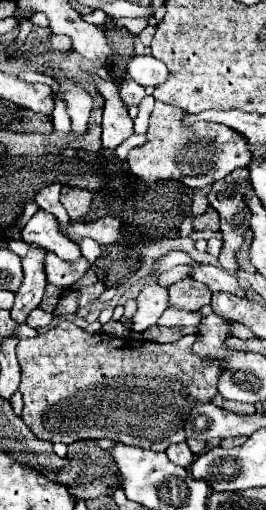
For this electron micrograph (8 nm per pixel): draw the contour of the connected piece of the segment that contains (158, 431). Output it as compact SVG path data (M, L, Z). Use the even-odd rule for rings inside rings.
M62 320L56 328L16 344L18 364L22 368L22 382L18 388L24 394L22 420L36 438L46 442L72 444L76 440L108 438L122 444L164 452L170 444L186 440L184 422L192 406L196 406L196 402L208 402L216 396L220 364L210 364L194 356L194 340L194 334L182 336L170 344L114 338L104 332L88 336L88 332L76 324Z

